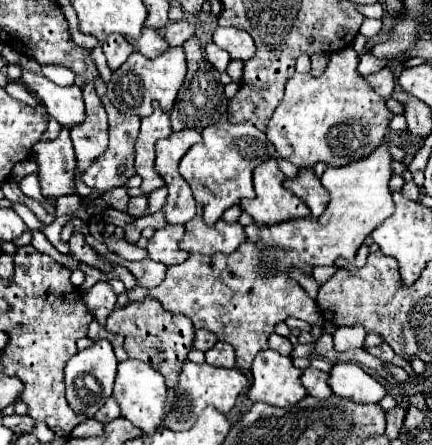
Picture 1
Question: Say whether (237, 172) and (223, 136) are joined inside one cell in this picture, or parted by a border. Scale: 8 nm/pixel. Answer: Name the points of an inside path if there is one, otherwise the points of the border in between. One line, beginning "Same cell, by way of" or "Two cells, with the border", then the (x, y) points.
Same cell, by way of (228, 156)

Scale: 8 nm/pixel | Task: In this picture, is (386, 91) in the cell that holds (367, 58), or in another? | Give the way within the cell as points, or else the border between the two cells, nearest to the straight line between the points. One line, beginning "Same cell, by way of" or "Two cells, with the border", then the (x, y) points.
Two cells, with the border (363, 76), (371, 75), (372, 73), (377, 73), (378, 71), (384, 69), (384, 67), (388, 66)

